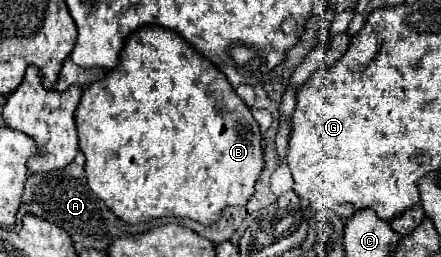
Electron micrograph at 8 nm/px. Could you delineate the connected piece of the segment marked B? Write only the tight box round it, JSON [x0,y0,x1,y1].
[76,26,264,224]

